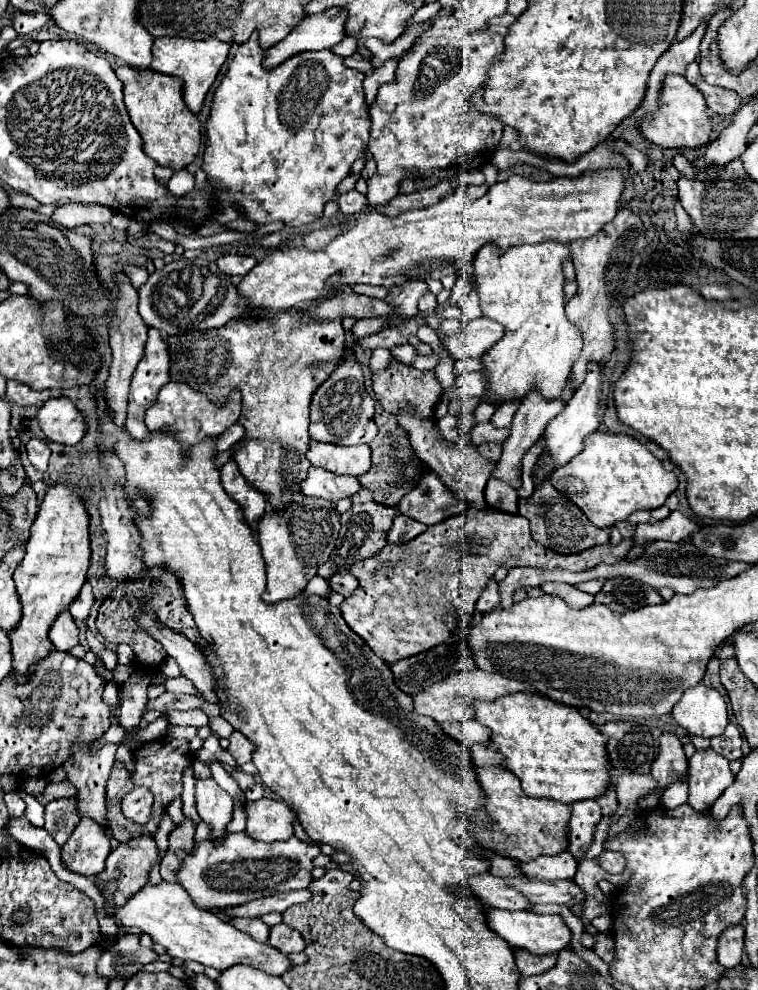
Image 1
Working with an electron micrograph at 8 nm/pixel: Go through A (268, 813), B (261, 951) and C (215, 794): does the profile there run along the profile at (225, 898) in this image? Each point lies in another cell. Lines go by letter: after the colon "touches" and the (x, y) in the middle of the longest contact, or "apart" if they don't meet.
A: touches (267, 841)
B: touches (191, 897)
C: touches (219, 841)

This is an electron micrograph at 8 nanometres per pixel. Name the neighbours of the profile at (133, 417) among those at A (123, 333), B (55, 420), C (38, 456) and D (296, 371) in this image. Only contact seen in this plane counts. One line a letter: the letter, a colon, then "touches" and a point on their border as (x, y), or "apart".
A: touches (131, 377)
B: apart
C: apart
D: touches (169, 358)

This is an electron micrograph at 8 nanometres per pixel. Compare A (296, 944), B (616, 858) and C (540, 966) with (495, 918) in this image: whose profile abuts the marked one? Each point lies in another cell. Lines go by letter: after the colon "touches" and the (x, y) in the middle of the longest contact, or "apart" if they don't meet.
A: apart
B: apart
C: touches (535, 953)

